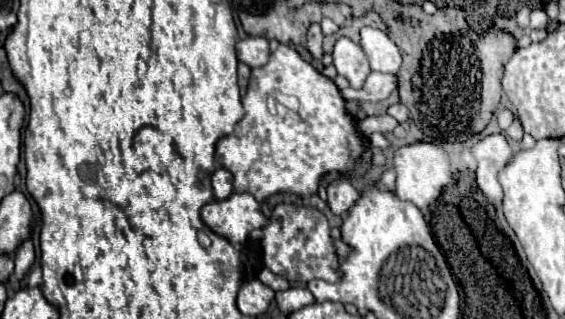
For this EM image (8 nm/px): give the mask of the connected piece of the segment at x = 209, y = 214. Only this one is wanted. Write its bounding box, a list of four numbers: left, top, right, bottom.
[201,193,265,243]

